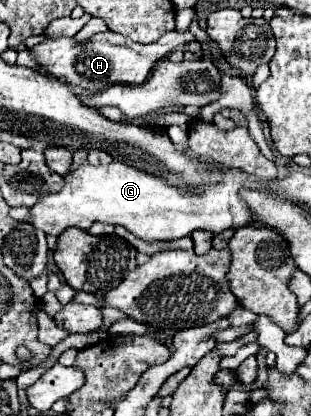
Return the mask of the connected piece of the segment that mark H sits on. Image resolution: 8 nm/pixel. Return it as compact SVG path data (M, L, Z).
M106 31L106 33L94 35L86 43L78 43L74 39L46 39L40 45L36 45L30 53L46 73L64 79L72 87L80 87L84 91L96 93L118 83L130 83L130 85L144 83L152 67L156 65L156 61L176 51L180 45L186 45L192 41L198 41L198 39L190 31L184 31L184 33L168 31L158 41L142 45L142 43L134 43L130 37Z

